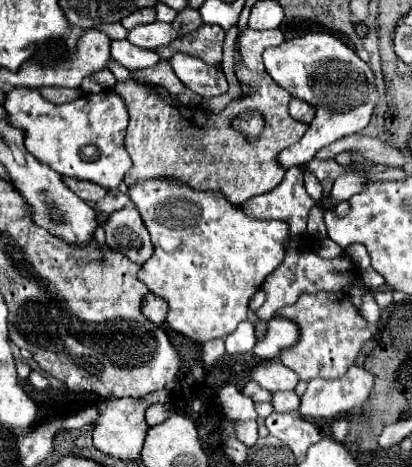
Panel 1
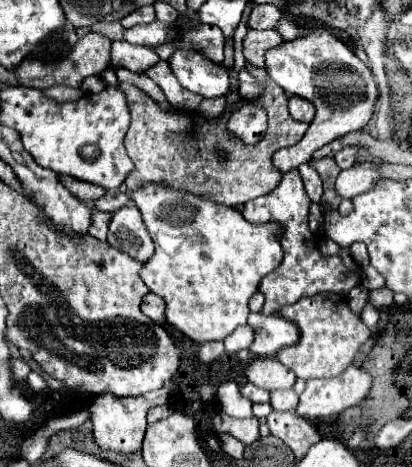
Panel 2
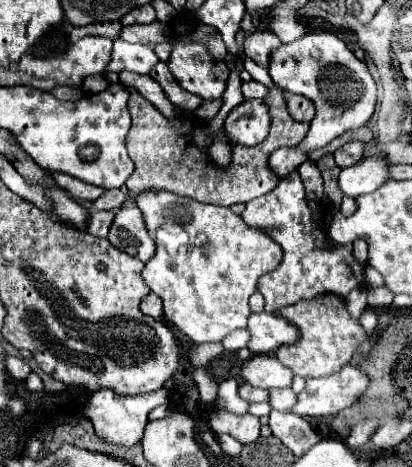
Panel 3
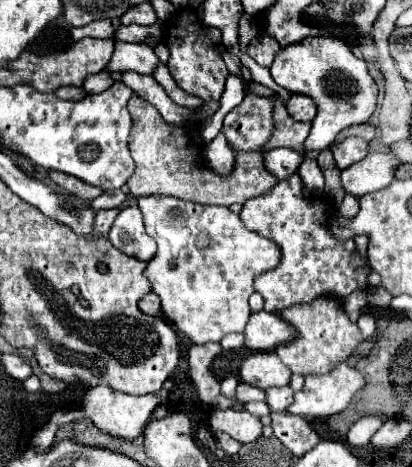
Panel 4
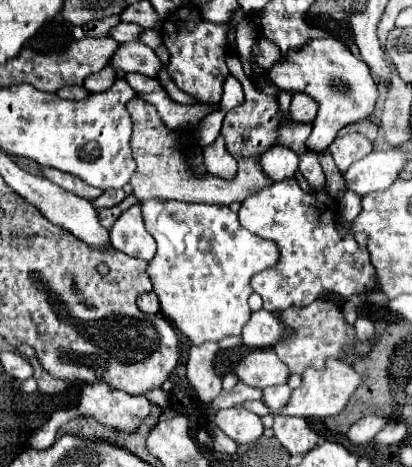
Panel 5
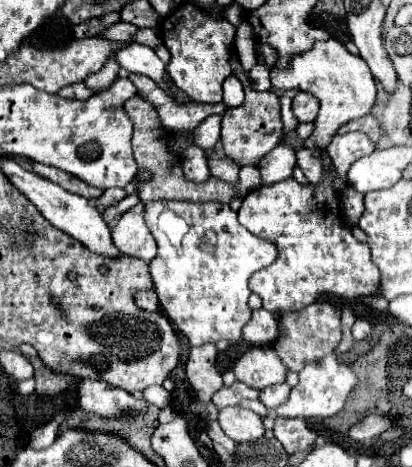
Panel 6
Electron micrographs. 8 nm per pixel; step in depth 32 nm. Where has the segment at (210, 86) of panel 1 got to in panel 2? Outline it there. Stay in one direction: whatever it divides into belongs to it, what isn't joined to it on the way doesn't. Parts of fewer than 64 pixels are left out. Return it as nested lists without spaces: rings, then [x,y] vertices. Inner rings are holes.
[[[176,50],[168,60],[180,84],[204,98],[224,96],[228,92],[228,74],[222,66],[214,66],[198,52]]]

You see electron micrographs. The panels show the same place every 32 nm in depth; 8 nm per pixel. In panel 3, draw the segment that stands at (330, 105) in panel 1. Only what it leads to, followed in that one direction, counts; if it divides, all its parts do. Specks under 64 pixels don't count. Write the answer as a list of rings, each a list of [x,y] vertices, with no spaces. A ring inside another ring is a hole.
[[[318,30],[302,36],[296,42],[282,44],[280,48],[276,48],[276,52],[272,52],[268,72],[276,86],[284,91],[306,96],[316,106],[316,118],[312,120],[306,138],[296,148],[278,148],[270,154],[270,168],[282,178],[296,170],[304,160],[308,160],[310,152],[324,148],[328,142],[348,130],[366,126],[366,122],[374,114],[378,90],[368,66],[330,32]]]

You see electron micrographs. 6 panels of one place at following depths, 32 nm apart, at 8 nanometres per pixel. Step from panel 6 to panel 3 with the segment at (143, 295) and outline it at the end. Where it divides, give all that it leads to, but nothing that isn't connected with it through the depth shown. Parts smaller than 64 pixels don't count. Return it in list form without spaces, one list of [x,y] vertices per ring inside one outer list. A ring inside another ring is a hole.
[[[150,292],[150,294],[142,300],[140,310],[142,310],[146,316],[152,316],[152,318],[156,318],[156,320],[162,320],[162,300],[160,300],[160,296],[156,296],[156,294]]]

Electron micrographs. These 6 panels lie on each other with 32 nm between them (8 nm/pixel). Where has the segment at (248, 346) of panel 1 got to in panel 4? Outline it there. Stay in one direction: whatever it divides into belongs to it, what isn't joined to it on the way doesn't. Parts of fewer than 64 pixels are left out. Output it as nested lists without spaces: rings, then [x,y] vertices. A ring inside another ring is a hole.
[[[234,332],[234,334],[228,334],[225,336],[220,344],[224,350],[240,350],[240,348],[244,348],[244,342],[246,342],[246,336],[244,336],[244,332]]]

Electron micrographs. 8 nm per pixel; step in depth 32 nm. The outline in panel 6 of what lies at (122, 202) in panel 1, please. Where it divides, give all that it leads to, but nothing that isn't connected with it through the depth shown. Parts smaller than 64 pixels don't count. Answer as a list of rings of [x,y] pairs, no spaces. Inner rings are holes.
[[[109,188],[104,190],[104,194],[100,198],[94,200],[94,204],[98,208],[110,208],[110,206],[116,206],[122,198],[125,198],[127,193],[124,192],[124,189],[121,188]]]

